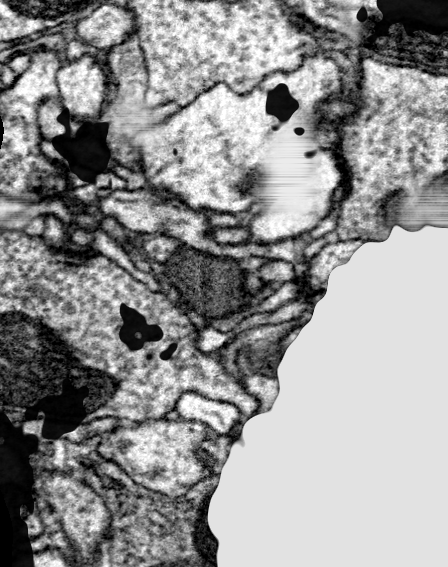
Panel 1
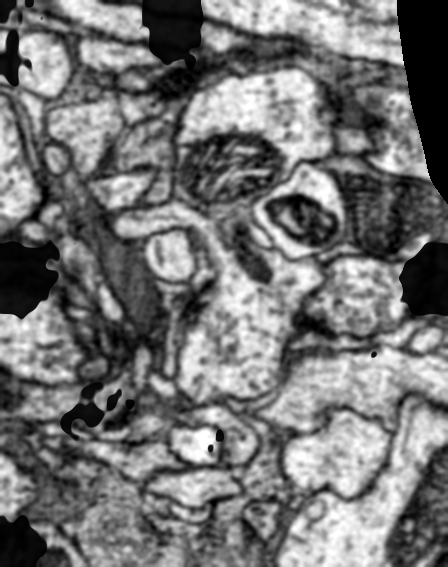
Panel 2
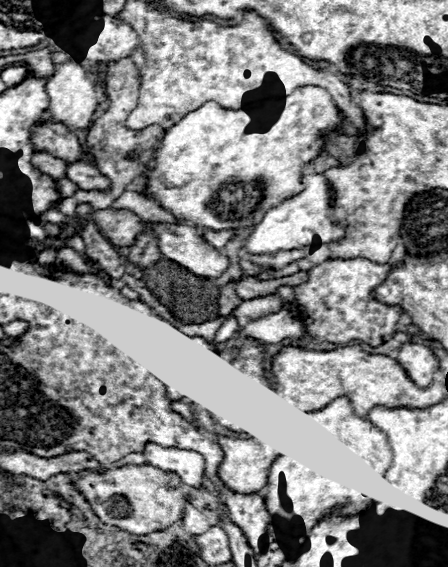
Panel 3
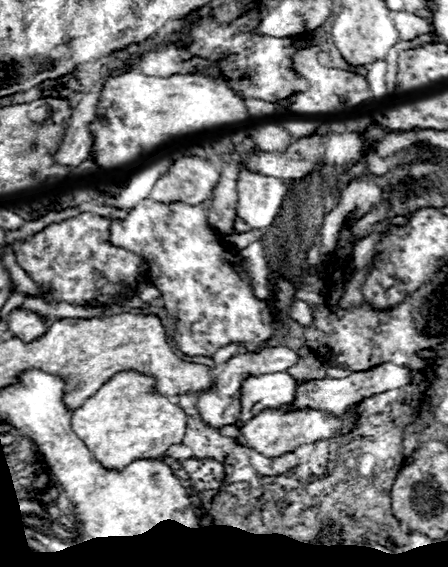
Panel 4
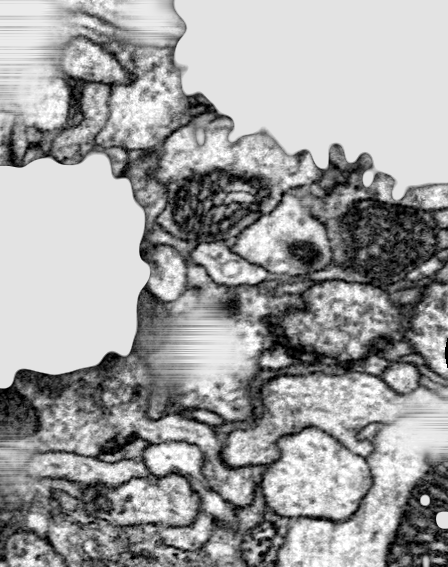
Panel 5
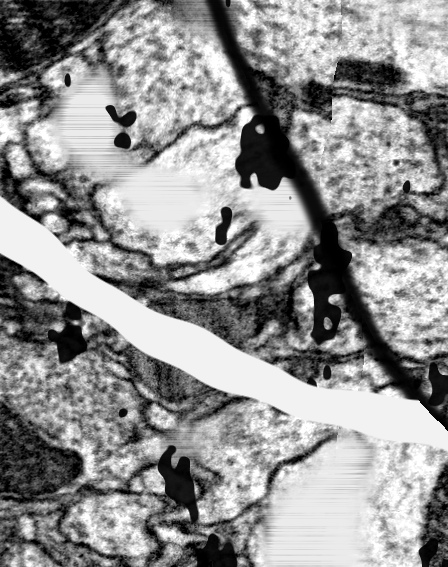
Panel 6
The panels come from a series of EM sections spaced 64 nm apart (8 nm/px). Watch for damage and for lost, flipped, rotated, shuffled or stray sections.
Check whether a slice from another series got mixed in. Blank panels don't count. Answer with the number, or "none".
none

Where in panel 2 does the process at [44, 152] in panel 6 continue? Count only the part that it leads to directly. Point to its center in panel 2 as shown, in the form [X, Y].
[41, 63]

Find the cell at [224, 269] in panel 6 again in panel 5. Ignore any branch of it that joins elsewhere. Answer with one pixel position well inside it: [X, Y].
[269, 243]

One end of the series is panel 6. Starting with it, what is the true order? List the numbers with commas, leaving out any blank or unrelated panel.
6, 1, 3, 5, 4, 2

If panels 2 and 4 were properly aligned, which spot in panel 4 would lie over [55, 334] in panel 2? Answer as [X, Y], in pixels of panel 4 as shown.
[381, 260]

